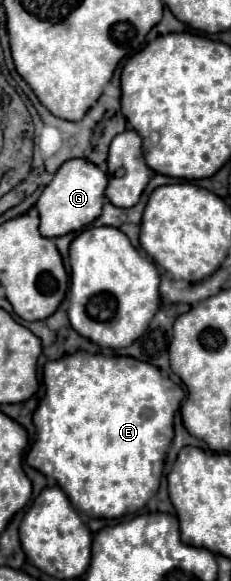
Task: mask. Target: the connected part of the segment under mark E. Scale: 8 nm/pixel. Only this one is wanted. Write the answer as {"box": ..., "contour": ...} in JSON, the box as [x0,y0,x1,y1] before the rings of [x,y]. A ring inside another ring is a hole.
{"box":[25,351,185,519],"contour":[[[77,351],[44,367],[46,395],[33,414],[36,441],[25,461],[29,467],[53,477],[75,509],[99,519],[119,519],[145,507],[157,493],[165,455],[173,441],[173,417],[185,393],[155,365],[133,357],[107,357]]]}

